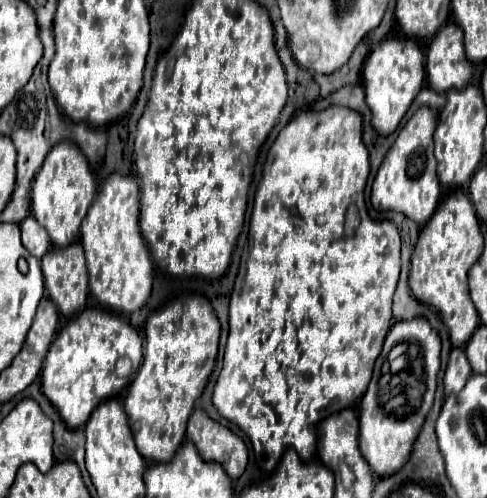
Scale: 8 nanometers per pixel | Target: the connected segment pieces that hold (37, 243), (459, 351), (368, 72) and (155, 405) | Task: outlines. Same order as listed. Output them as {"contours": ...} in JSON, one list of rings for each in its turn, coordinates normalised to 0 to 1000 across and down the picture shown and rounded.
{"contours":[[[[55,434],[39,454],[43,454],[47,494],[72,518],[88,518],[88,510],[97,510],[97,502],[105,498],[105,482],[101,482],[97,462],[72,442],[72,434]]],[[[930,699],[922,715],[922,735],[914,747],[914,791],[943,787],[967,751],[967,731],[951,699]]],[[[795,76],[786,80],[754,116],[745,137],[745,177],[754,209],[766,225],[766,253],[778,269],[803,269],[832,225],[840,221],[848,197],[873,169],[873,133],[869,104],[848,76]]],[[[392,590],[314,627],[298,651],[294,727],[253,803],[281,900],[310,928],[347,928],[380,884],[384,839],[437,747],[454,655],[433,606]]]]}

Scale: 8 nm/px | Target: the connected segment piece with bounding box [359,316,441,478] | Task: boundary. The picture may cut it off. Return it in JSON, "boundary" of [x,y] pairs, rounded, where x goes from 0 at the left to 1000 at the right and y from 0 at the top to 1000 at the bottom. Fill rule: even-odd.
{"boundary":[[[856,635],[844,643],[815,643],[807,659],[799,663],[791,687],[786,687],[786,707],[770,727],[770,747],[758,767],[758,779],[741,803],[737,815],[737,900],[754,932],[762,936],[766,952],[778,960],[791,960],[819,944],[852,892],[852,880],[889,815],[889,795],[897,783],[897,751],[906,743],[906,683],[897,663],[877,647],[873,635]],[[815,687],[836,687],[836,691],[860,691],[864,695],[864,715],[869,715],[869,735],[864,735],[864,755],[860,743],[852,751],[828,751],[823,771],[782,771],[782,731],[795,723],[795,711],[807,691]]]}

